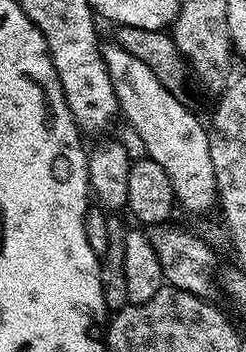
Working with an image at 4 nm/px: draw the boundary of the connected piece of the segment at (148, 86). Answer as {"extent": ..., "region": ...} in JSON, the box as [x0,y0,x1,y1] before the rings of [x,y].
{"extent":[102,43,218,213],"region":[[[115,43],[105,44],[102,52],[110,83],[114,85],[114,95],[120,104],[119,116],[128,120],[125,121],[127,128],[138,132],[147,156],[158,163],[166,175],[170,175],[177,206],[188,213],[204,213],[211,205],[213,208],[217,204],[218,194],[205,122],[203,125],[183,105],[185,102],[181,98],[166,91],[166,87],[158,83],[158,75],[154,75],[154,71],[150,71],[142,59],[134,59],[134,55]]]}

